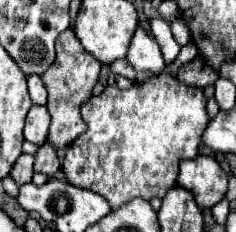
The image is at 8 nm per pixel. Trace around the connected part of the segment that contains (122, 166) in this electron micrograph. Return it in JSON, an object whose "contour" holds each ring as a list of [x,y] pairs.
{"contour":[[[159,75],[149,83],[135,83],[131,89],[119,87],[105,87],[99,97],[91,97],[87,103],[81,105],[81,117],[87,125],[87,131],[81,133],[69,147],[63,159],[63,171],[71,185],[91,189],[103,195],[113,207],[119,209],[127,201],[141,197],[163,197],[177,179],[177,165],[181,159],[197,157],[197,147],[201,143],[201,133],[207,127],[207,113],[205,113],[205,95],[199,87],[189,87],[179,83],[175,77]]]}

